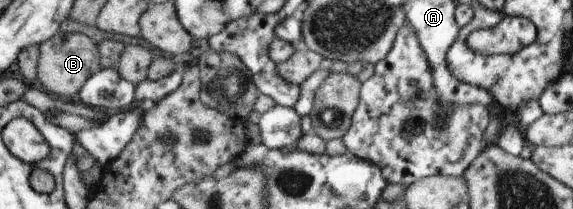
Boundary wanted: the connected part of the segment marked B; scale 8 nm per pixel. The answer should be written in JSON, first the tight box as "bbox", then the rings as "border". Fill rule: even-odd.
{"bbox":[36,32,99,98],"border":[[[58,32],[47,41],[39,44],[39,58],[37,58],[36,79],[45,89],[61,96],[61,98],[73,98],[85,83],[99,70],[97,62],[98,49],[86,35],[79,33],[67,34]]]}

